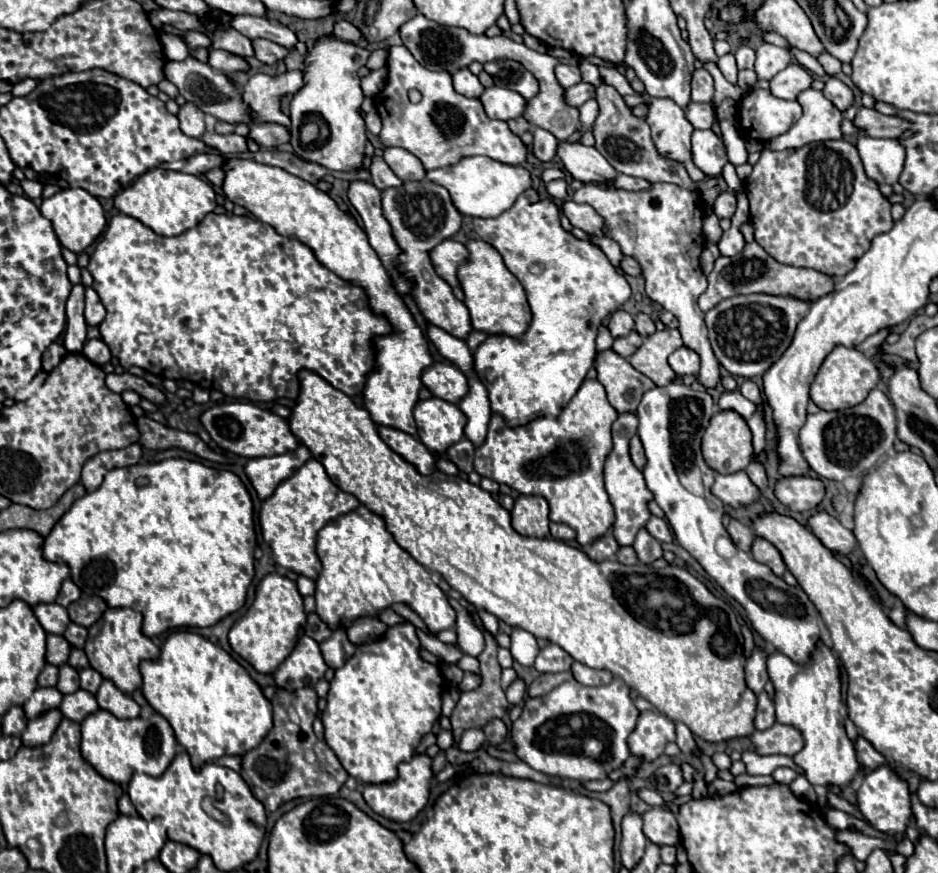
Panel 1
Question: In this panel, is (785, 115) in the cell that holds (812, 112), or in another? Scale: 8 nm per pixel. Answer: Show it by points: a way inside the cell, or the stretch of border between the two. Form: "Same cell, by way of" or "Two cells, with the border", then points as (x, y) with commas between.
Two cells, with the border (764, 143), (788, 132), (789, 128), (792, 128), (793, 124), (801, 118), (803, 107), (797, 102), (797, 99)

